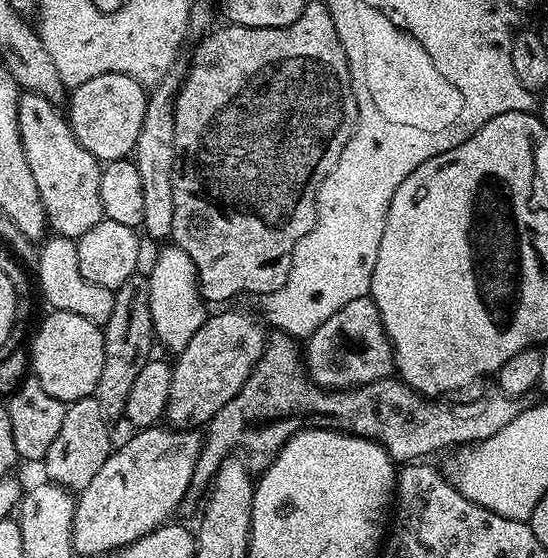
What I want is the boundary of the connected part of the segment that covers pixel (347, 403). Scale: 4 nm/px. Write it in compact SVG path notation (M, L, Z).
M273 331L268 334L265 350L255 363L251 375L247 375L247 383L239 387L235 399L227 403L213 418L207 422L201 442L201 454L195 463L195 475L192 488L208 490L217 469L225 462L226 457L236 454L237 449L246 449L257 457L272 458L287 444L290 437L300 433L302 429L340 429L342 433L353 433L357 437L368 437L369 440L384 447L389 456L397 463L413 463L425 459L428 453L436 449L449 449L452 445L469 447L474 443L491 439L495 431L503 431L515 415L519 415L522 406L512 397L504 397L500 391L494 397L481 397L478 401L469 401L466 405L452 405L449 399L430 399L416 393L404 381L390 375L382 381L372 381L366 385L356 385L354 389L323 389L316 385L309 376L303 360L303 349L288 333Z

